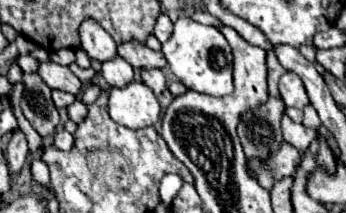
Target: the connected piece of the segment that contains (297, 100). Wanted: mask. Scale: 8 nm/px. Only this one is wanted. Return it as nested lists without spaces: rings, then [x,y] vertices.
[[[286,72],[280,78],[280,96],[286,102],[286,106],[294,106],[294,108],[304,108],[310,104],[308,94],[304,90],[304,84],[300,80],[298,74],[294,72]]]

